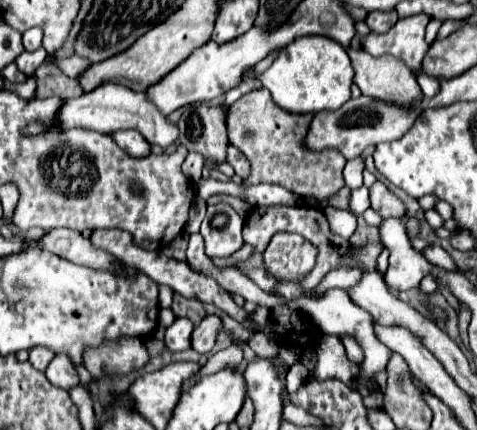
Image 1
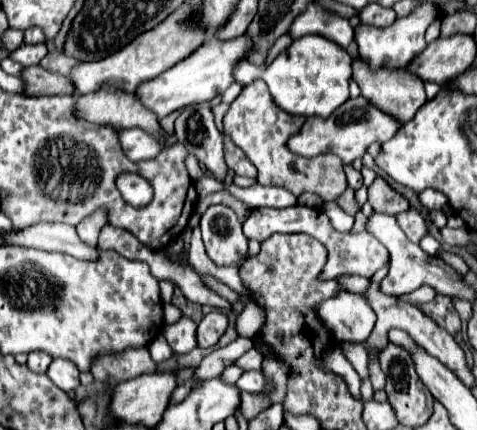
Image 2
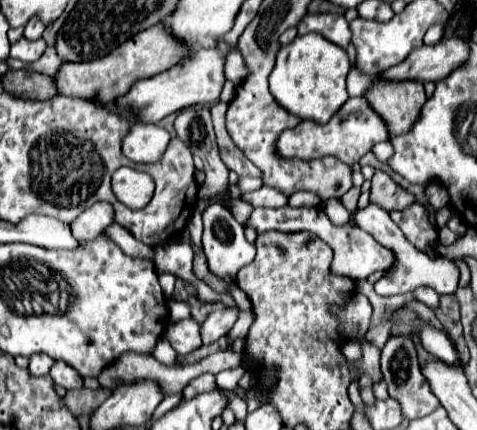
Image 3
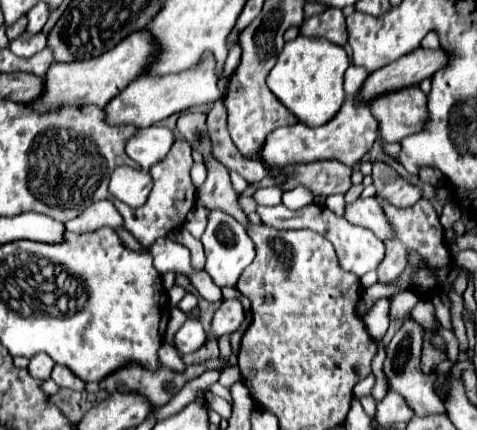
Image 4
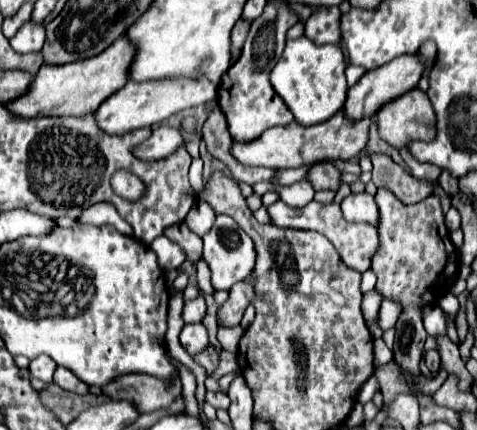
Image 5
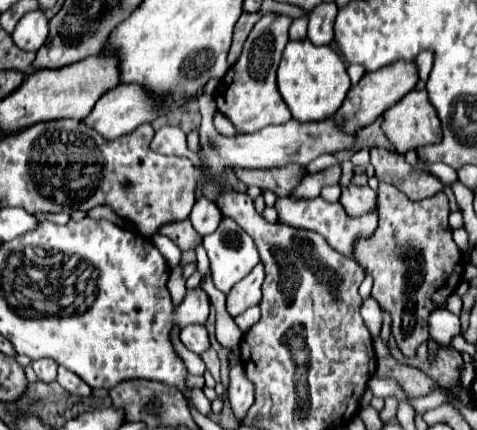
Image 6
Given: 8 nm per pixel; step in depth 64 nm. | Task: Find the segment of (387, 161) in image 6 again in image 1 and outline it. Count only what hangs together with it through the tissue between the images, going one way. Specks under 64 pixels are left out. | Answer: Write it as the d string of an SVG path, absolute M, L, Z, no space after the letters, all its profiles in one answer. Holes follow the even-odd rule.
M382 182L372 184L370 202L372 202L372 210L378 212L382 218L402 218L406 212L404 204Z

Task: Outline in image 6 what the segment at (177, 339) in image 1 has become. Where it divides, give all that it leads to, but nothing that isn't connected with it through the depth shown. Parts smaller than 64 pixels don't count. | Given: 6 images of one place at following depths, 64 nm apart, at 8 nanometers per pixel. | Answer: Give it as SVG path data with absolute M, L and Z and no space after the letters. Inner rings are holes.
M186 326L182 332L180 332L180 340L182 344L192 350L194 354L202 354L204 350L210 348L210 342L208 342L208 332L204 326Z

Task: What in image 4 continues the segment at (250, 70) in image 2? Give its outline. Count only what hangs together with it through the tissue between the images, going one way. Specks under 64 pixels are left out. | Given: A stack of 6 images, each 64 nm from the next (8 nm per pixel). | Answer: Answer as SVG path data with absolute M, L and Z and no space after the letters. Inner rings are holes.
M298 36L296 40L284 44L276 66L270 72L268 88L302 124L320 126L326 124L346 100L344 72L348 66L350 60L342 46L336 46L324 38ZM238 44L229 47L228 56L224 66L224 77L229 78L241 61L241 48Z

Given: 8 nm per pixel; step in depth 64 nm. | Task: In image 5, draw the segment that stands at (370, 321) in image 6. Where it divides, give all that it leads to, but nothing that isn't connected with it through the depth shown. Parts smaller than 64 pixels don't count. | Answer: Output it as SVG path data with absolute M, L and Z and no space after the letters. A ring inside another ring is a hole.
M370 290L370 292L364 294L364 300L362 300L362 314L364 314L364 320L366 320L366 322L372 322L372 320L378 316L380 302L382 302L382 296L380 296L376 290Z

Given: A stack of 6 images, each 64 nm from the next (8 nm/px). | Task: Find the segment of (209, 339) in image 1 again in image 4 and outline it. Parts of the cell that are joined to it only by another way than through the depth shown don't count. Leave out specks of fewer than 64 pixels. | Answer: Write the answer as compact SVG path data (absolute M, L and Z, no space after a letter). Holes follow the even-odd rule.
M226 300L216 312L214 312L214 318L212 318L212 334L216 338L224 336L224 334L230 334L234 330L238 330L238 326L242 324L244 320L244 308L240 302L236 300Z

